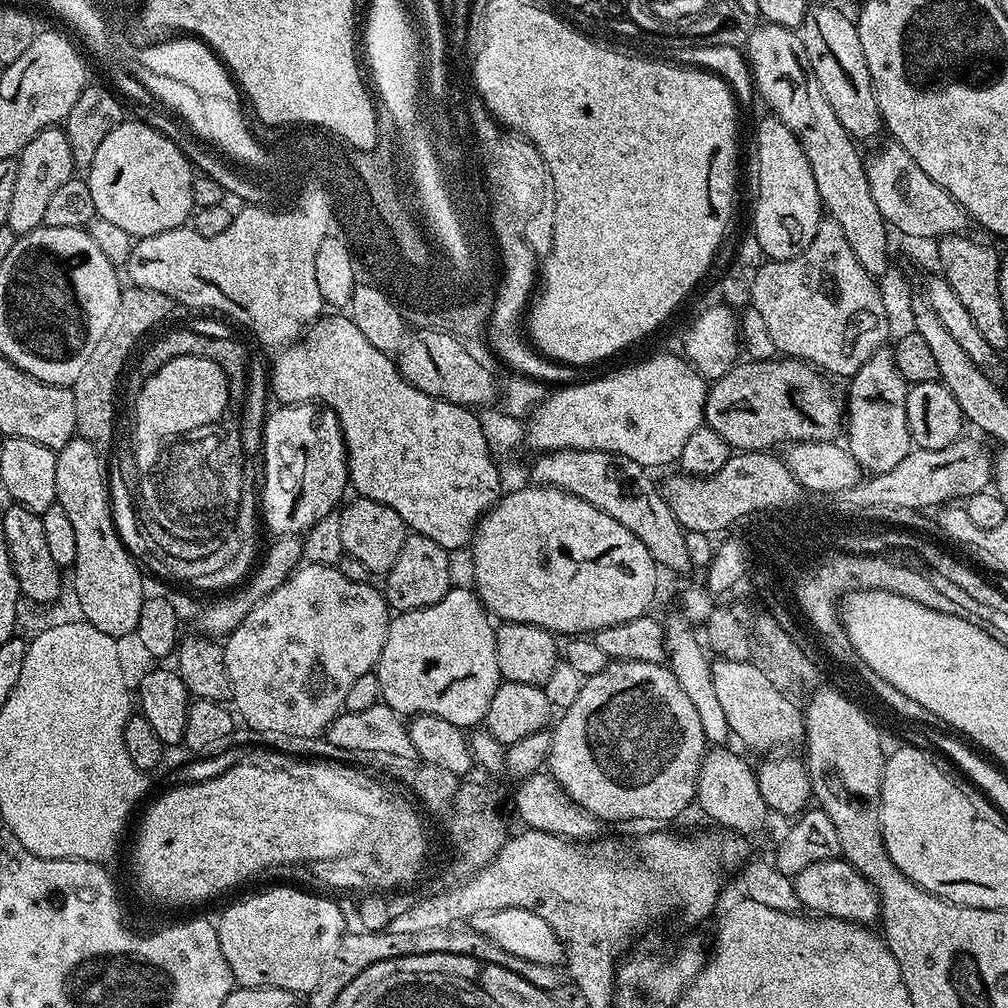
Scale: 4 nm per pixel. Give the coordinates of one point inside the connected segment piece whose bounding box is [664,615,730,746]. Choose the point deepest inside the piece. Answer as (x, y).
(685, 657)

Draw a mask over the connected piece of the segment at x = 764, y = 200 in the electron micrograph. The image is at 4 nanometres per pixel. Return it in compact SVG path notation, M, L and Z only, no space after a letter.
M775 116L765 117L756 128L756 209L752 212L752 228L768 260L789 260L814 242L822 219L822 205L799 138Z

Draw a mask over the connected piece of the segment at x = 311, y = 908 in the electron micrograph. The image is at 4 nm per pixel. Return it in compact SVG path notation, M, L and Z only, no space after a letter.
M268 888L257 896L248 896L232 904L216 924L218 942L226 962L230 962L232 979L241 988L277 988L293 994L307 994L318 986L322 970L334 954L344 931L344 908L324 896L311 896L296 888Z

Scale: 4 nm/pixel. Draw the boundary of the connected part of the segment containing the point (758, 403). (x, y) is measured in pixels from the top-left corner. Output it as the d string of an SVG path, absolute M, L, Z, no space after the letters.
M773 358L749 359L746 364L737 363L724 376L709 387L704 400L704 424L726 438L729 449L742 452L767 452L776 447L787 446L801 440L832 440L835 432L841 431L846 420L846 408L832 393L825 373L815 369L804 360Z

